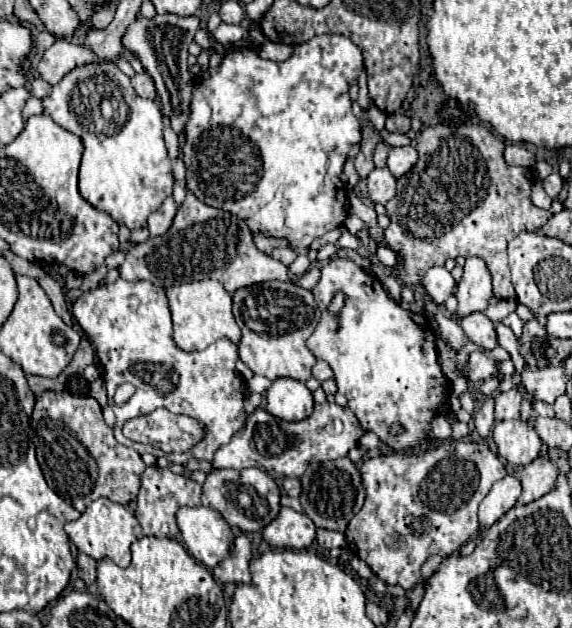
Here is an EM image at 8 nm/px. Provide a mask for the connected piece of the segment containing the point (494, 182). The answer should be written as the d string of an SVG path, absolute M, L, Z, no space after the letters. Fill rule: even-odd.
M432 125L422 129L414 143L418 161L398 179L398 193L386 203L390 227L384 229L384 237L388 247L404 259L404 267L398 269L402 283L418 285L420 281L410 279L418 279L432 265L444 265L446 259L476 255L482 257L490 269L494 297L514 299L516 293L510 281L506 243L522 231L540 229L550 217L548 211L534 207L530 201L530 187L534 183L532 169L510 167L504 161L504 141L492 135L484 125Z

